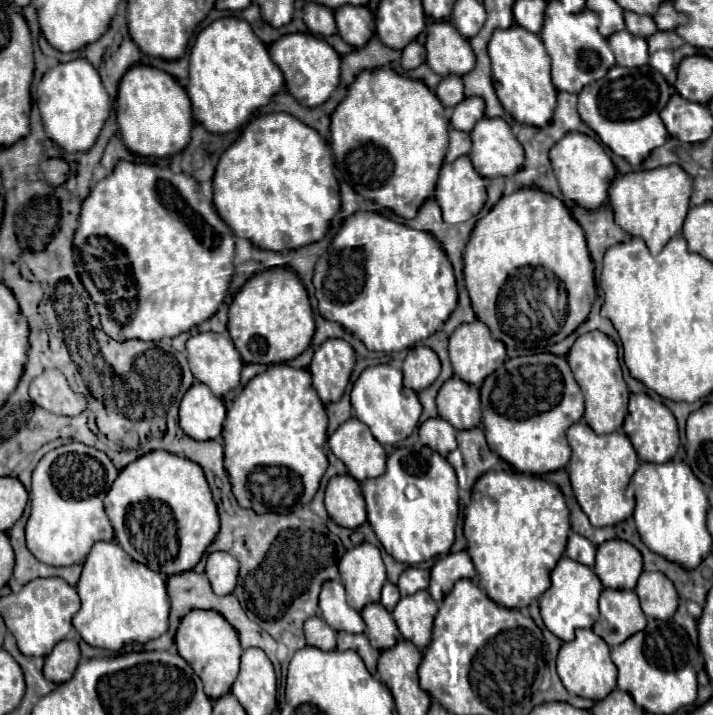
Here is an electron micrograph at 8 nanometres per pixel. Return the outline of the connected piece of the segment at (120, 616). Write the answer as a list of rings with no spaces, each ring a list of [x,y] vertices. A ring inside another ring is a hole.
[[[96,542],[76,584],[82,608],[72,618],[80,638],[96,648],[120,652],[128,644],[146,644],[168,630],[170,600],[164,576],[138,564],[116,542]]]

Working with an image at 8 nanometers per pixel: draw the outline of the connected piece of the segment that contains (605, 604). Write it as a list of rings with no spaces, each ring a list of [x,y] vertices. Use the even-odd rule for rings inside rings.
[[[604,590],[600,596],[600,618],[596,626],[592,628],[610,648],[620,646],[624,640],[628,640],[632,634],[646,628],[646,616],[640,610],[640,602],[636,598],[634,590]]]

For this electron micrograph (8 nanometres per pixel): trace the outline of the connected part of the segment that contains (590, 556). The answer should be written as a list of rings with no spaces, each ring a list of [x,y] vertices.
[[[570,534],[568,546],[566,546],[566,556],[568,558],[592,568],[594,566],[594,554],[596,554],[596,546],[592,546],[592,542],[588,542],[580,534]]]

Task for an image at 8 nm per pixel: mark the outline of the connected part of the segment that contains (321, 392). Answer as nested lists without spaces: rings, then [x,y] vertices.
[[[328,340],[324,346],[320,346],[320,350],[316,350],[308,370],[314,378],[314,388],[324,404],[338,402],[342,398],[354,364],[356,354],[344,340]]]

